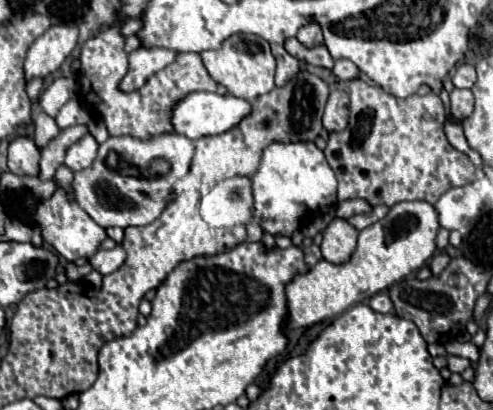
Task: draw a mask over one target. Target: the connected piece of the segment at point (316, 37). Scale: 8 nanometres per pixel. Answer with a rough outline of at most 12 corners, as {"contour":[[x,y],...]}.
{"contour":[[318,24],[300,28],[296,36],[306,48],[322,44]]}

